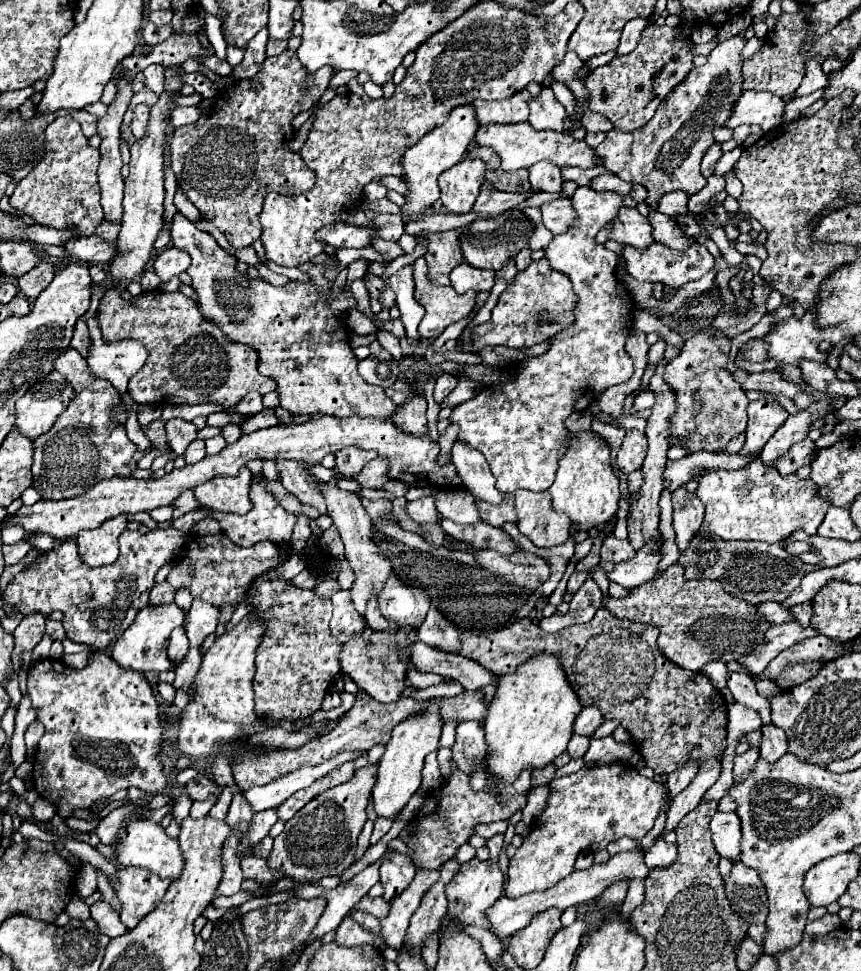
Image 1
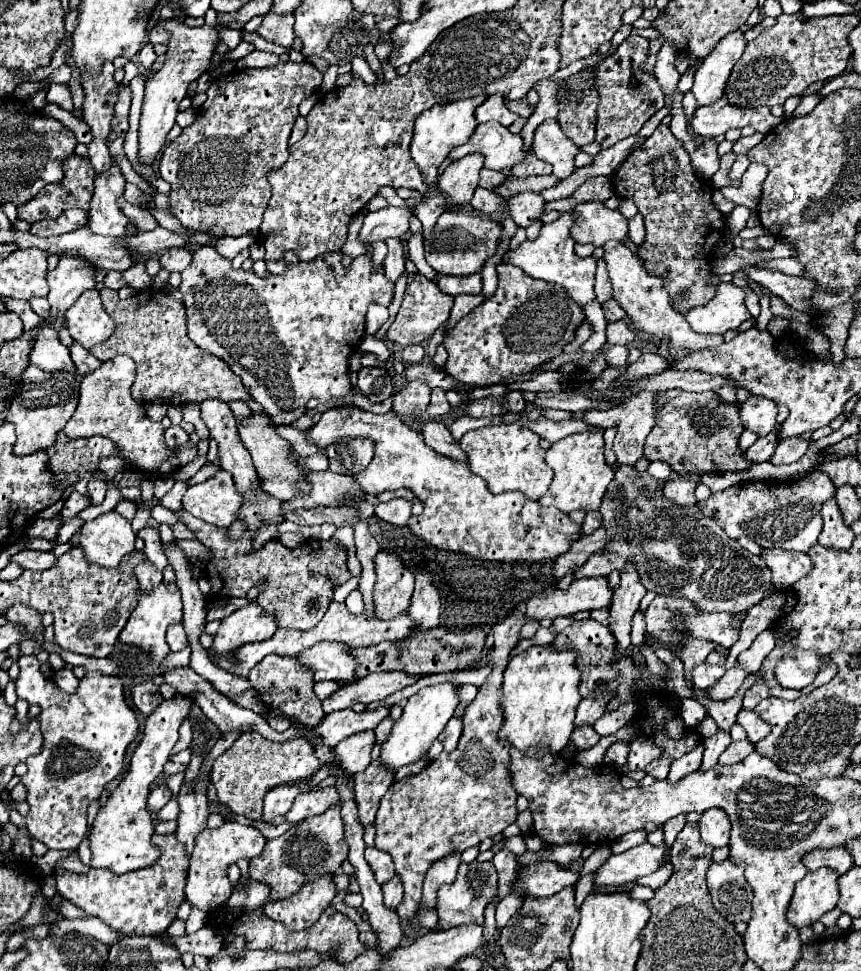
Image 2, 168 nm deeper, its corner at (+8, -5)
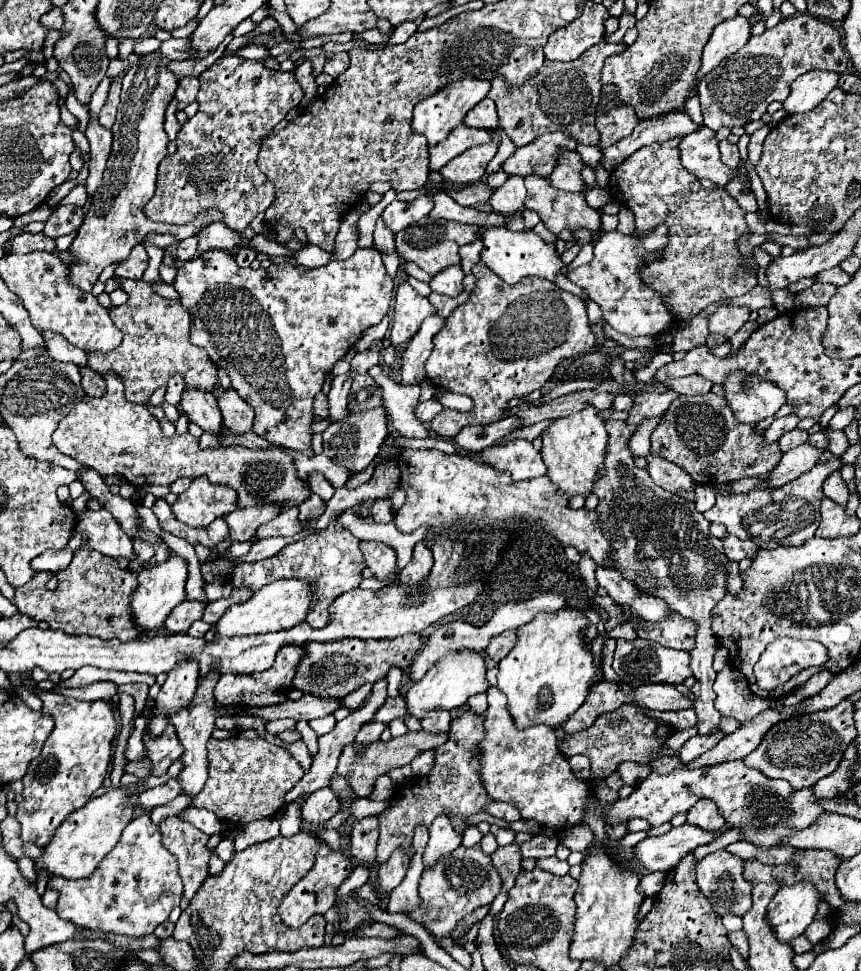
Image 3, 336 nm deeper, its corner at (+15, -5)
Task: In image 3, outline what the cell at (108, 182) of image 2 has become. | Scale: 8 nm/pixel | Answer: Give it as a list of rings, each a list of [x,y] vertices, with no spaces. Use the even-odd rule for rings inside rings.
[[[97,117],[89,119],[85,137],[89,139],[91,145],[91,159],[89,159],[89,177],[87,177],[87,193],[89,197],[93,197],[93,193],[97,191],[97,187],[101,185],[103,179],[103,171],[105,171],[105,163],[109,159],[109,151],[111,151],[111,141],[113,141],[113,133],[105,127],[101,127],[97,123]]]

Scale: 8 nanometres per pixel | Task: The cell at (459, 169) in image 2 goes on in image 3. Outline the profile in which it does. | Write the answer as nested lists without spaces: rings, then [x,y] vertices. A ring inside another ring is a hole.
[[[493,135],[493,143],[467,149],[465,153],[451,159],[439,173],[443,175],[449,187],[465,187],[469,183],[477,183],[483,179],[487,163],[497,153],[497,145],[499,145],[499,137]]]

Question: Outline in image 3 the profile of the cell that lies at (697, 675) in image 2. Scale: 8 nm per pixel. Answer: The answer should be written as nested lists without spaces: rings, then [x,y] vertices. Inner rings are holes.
[[[617,639],[617,649],[613,657],[613,669],[615,673],[629,685],[639,687],[639,685],[649,685],[649,683],[669,683],[669,685],[679,685],[687,677],[691,677],[689,669],[689,653],[687,651],[673,651],[667,647],[661,647],[659,643],[649,643],[647,639],[635,639],[635,641],[625,641]]]

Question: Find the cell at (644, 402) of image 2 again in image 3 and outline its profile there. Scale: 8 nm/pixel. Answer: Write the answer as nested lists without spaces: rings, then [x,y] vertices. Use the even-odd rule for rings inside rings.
[[[675,391],[637,395],[633,399],[633,407],[629,409],[629,417],[625,419],[625,425],[627,427],[641,427],[645,421],[663,415],[675,397],[677,397]]]

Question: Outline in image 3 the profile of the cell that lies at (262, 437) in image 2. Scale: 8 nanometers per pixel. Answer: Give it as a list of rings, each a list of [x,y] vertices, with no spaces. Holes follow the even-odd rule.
[[[225,391],[219,397],[219,409],[223,415],[223,425],[233,433],[241,435],[253,427],[253,407],[247,405],[235,391]]]

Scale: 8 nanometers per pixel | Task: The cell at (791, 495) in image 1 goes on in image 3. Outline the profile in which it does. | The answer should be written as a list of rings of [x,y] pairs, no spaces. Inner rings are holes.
[[[833,457],[827,463],[815,465],[811,471],[803,473],[801,477],[789,481],[783,487],[775,489],[755,489],[745,495],[733,495],[733,493],[717,493],[715,505],[705,511],[705,519],[711,523],[725,525],[727,533],[739,537],[739,539],[751,539],[761,549],[775,549],[779,545],[799,545],[809,541],[815,535],[815,529],[819,527],[821,515],[821,499],[823,499],[823,481],[839,469],[839,457]]]

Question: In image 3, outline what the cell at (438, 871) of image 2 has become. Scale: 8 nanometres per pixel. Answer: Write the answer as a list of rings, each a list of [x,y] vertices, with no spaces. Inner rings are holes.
[[[445,815],[437,817],[429,827],[429,843],[423,851],[425,867],[433,867],[437,859],[451,855],[459,845],[461,845],[461,835],[451,827],[451,821]]]

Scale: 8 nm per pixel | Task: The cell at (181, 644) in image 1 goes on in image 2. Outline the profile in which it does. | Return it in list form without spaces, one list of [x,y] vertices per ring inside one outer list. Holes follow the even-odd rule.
[[[174,623],[168,627],[168,633],[166,633],[166,641],[170,645],[172,651],[182,651],[186,645],[188,645],[188,639],[186,639],[186,631],[182,627],[182,623]]]

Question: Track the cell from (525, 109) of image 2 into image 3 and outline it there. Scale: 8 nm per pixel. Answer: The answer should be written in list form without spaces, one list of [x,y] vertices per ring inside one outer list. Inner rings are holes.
[[[599,43],[585,51],[579,59],[569,63],[547,61],[539,73],[525,85],[511,87],[501,77],[491,81],[489,99],[495,101],[499,113],[499,127],[511,137],[517,147],[523,147],[549,131],[569,131],[573,139],[585,145],[597,145],[599,133],[595,129],[595,107],[601,91],[601,67],[605,57],[621,53],[625,43]]]

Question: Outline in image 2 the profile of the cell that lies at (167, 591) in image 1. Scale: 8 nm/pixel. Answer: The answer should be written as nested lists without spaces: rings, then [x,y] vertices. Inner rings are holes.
[[[142,561],[134,567],[134,575],[140,583],[140,591],[150,591],[152,587],[156,587],[156,583],[162,581],[162,573],[150,563],[150,561]]]

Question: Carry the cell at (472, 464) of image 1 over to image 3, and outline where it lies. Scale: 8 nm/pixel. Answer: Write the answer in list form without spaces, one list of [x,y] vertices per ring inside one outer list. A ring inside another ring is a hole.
[[[379,365],[371,367],[369,375],[383,389],[383,405],[389,411],[389,415],[393,419],[393,427],[397,429],[397,433],[403,435],[403,437],[427,439],[431,435],[429,429],[425,427],[425,423],[415,419],[415,407],[419,403],[421,387],[419,385],[409,385],[407,387],[407,385],[395,383],[389,375],[385,375],[381,371]]]

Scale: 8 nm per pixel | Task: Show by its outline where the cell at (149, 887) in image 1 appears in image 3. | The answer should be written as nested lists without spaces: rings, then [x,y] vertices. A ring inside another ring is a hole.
[[[149,815],[135,817],[125,827],[121,843],[117,843],[91,877],[79,881],[53,877],[49,879],[47,889],[59,893],[57,913],[85,929],[91,937],[93,931],[109,931],[129,937],[149,935],[159,923],[169,919],[169,913],[173,907],[179,907],[183,895],[177,859],[165,851],[161,831],[149,821]]]

